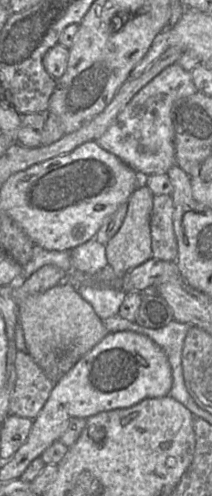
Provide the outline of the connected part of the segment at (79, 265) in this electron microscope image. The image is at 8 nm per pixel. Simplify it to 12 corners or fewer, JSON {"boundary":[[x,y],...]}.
{"boundary":[[96,237],[71,251],[35,245],[22,279],[45,265],[94,274],[108,266]]}

